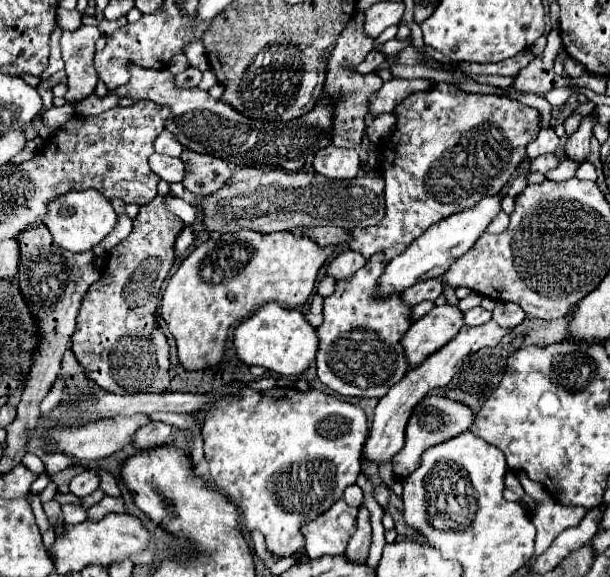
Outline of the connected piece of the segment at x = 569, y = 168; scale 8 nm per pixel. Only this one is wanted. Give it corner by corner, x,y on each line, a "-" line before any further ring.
563,159
563,161
557,165
557,169
549,171
545,177
547,177
549,181
565,181
565,179
571,179
571,177
575,177
575,171
577,171
577,167
579,167
579,165
575,165
573,161
569,163
567,159

